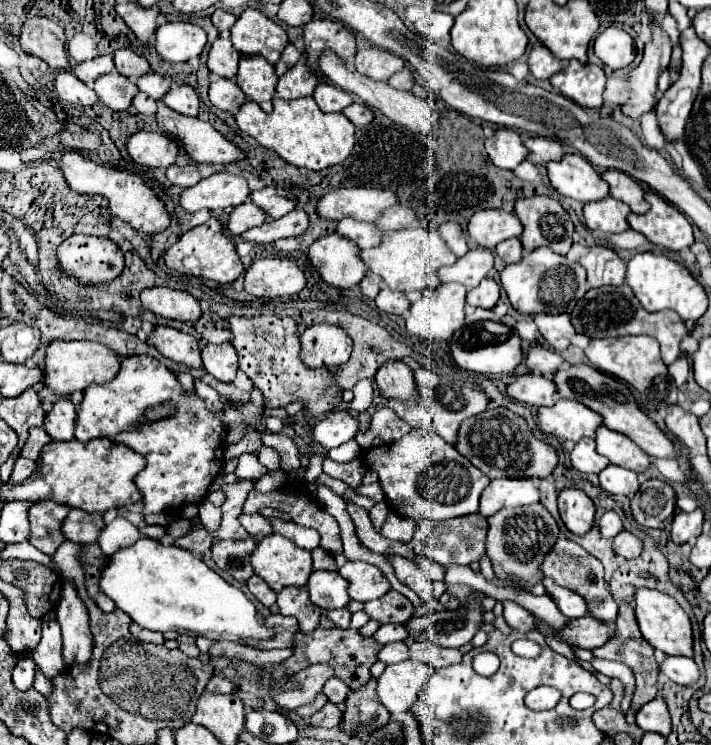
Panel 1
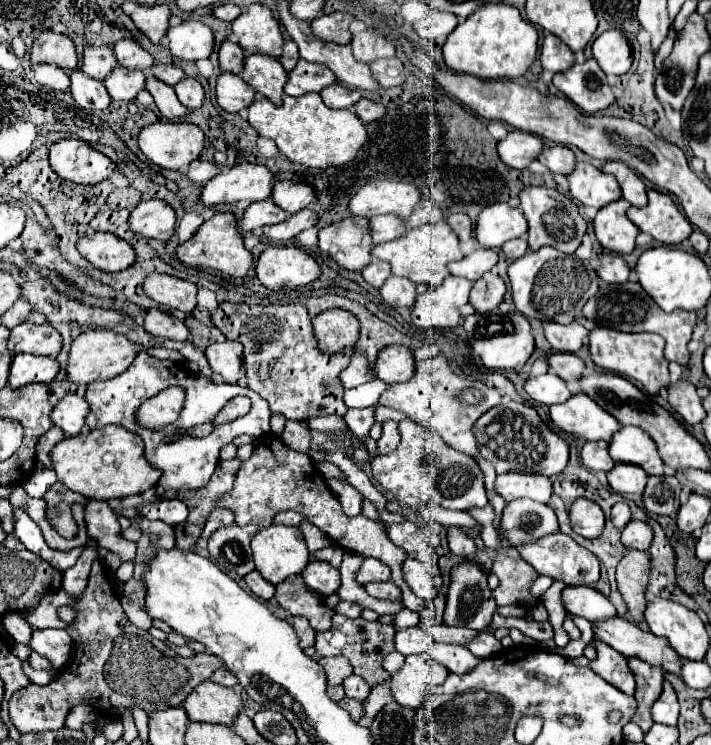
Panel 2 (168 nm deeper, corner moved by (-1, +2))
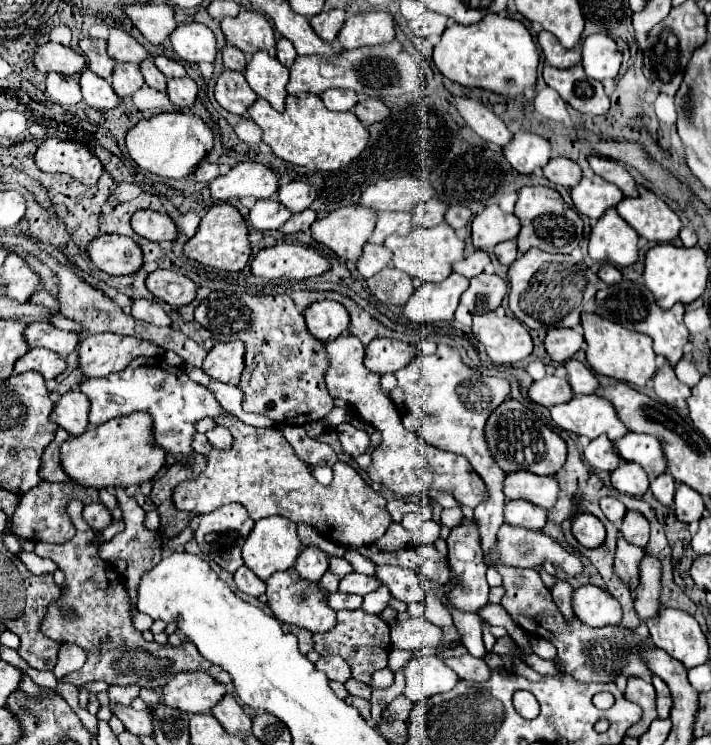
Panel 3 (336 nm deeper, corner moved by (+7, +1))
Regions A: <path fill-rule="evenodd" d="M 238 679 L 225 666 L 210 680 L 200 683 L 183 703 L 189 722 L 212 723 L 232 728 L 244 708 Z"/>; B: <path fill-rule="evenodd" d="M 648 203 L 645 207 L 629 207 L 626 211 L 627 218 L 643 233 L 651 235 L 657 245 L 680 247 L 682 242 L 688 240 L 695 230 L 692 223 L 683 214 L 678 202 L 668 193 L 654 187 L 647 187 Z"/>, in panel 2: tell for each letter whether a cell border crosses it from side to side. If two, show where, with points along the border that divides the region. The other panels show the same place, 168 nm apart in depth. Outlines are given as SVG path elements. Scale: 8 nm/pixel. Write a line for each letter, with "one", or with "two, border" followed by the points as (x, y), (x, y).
A: two, border (209, 680), (224, 686), (238, 687)
B: one

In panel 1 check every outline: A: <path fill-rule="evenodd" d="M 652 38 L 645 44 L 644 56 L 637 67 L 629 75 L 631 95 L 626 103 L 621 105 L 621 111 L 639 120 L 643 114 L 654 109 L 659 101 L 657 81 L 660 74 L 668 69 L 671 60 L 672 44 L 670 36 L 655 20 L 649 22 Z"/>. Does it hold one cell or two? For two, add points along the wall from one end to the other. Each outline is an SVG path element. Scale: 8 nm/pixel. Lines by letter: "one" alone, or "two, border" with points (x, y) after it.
A: one

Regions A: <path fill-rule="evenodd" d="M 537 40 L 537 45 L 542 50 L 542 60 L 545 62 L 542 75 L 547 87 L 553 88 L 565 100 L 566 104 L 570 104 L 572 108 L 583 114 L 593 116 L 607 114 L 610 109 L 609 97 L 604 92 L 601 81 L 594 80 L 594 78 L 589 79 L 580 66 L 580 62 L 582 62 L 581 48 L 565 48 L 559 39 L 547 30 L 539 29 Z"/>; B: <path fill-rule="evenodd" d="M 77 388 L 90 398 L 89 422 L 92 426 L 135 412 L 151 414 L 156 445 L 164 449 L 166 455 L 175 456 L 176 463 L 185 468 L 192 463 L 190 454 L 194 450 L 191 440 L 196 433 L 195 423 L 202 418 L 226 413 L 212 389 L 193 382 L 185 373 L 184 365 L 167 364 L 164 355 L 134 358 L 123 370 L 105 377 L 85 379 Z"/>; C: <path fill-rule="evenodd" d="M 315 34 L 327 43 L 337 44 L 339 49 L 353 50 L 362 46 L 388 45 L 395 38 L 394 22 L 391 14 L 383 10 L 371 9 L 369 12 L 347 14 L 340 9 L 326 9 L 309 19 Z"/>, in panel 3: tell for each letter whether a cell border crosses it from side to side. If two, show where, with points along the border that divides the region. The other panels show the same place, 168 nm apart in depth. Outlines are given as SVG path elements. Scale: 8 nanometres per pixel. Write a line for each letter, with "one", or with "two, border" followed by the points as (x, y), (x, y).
A: two, border (545, 64), (559, 68), (579, 65)
B: one
C: two, border (347, 14), (336, 34), (336, 41)

